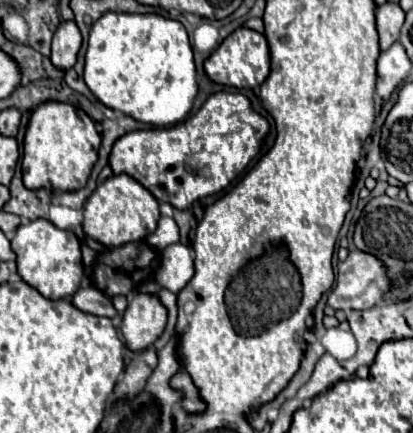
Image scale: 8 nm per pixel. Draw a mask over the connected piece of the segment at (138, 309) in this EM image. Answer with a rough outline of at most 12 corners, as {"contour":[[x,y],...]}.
{"contour":[[136,293],[122,315],[132,351],[162,335],[168,311],[156,295]]}

